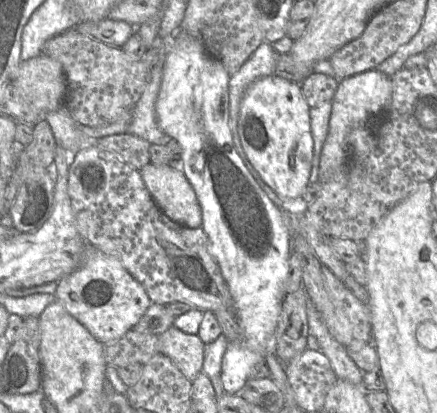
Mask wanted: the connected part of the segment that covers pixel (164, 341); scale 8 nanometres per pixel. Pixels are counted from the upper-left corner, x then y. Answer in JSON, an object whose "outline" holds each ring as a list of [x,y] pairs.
{"outline":[[[172,326],[158,335],[157,349],[169,357],[189,380],[194,380],[202,372],[205,345],[196,334],[188,334]]]}

